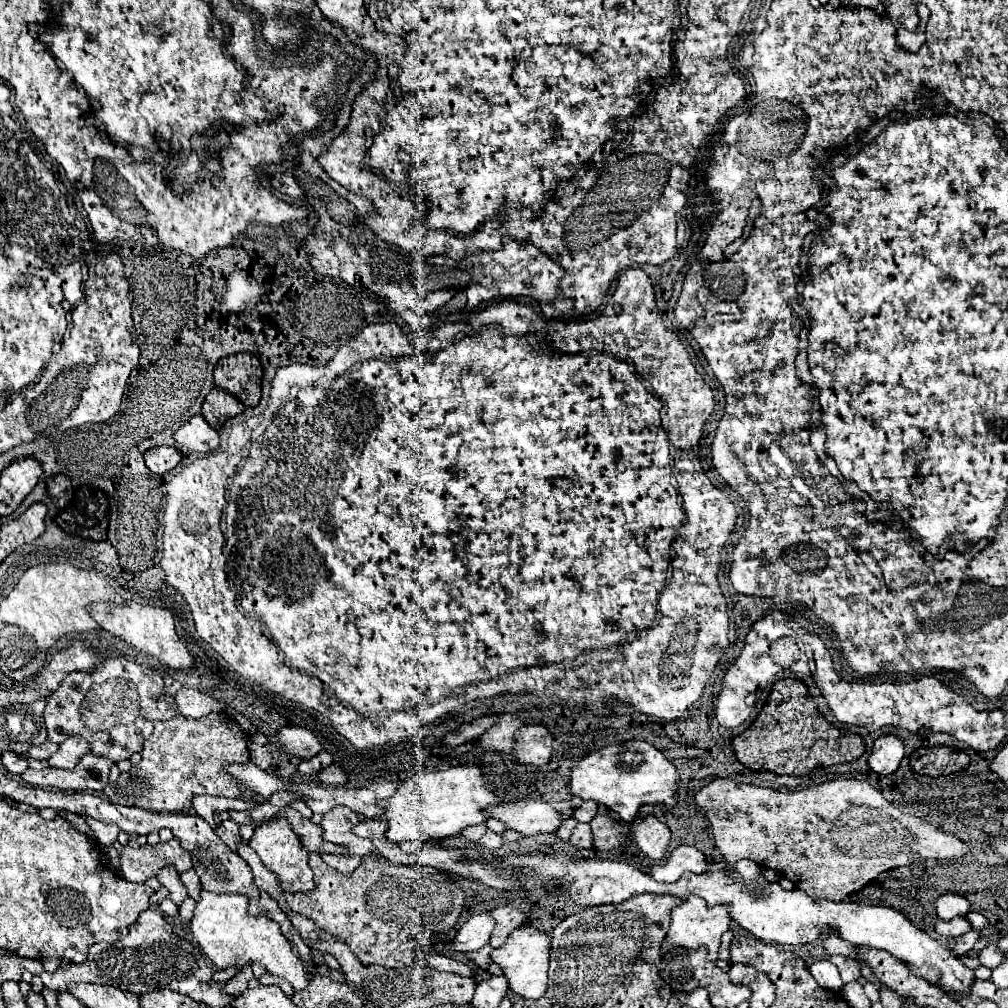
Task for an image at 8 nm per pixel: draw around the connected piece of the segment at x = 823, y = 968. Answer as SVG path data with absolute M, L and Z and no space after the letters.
M816 961L808 967L808 971L812 973L812 977L818 981L820 987L830 989L830 991L840 991L844 987L838 969L830 963L830 961Z

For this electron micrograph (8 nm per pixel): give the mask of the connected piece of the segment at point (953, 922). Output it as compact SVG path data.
M934 917L934 931L942 937L960 937L966 931L970 931L970 923L966 917L954 917L950 921L942 921L940 917Z

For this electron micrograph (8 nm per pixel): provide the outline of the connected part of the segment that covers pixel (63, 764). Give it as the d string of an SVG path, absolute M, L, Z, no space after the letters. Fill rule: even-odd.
M72 735L58 747L58 751L54 755L48 757L48 765L60 767L60 769L70 769L86 753L90 753L90 745L86 743L86 739Z

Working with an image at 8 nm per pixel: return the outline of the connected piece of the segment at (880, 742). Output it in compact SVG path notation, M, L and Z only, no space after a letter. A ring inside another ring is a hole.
M880 735L874 741L874 751L868 757L868 765L878 775L890 775L898 769L904 757L904 741L896 735Z

